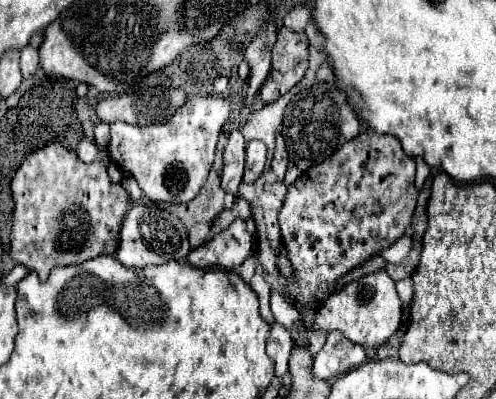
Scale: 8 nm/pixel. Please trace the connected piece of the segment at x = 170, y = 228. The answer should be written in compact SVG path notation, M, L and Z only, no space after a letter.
M134 204L122 224L120 230L120 248L118 248L118 262L122 262L126 268L142 268L152 264L168 264L170 260L186 260L190 254L188 244L188 232L184 224L170 212L148 206L148 204Z

